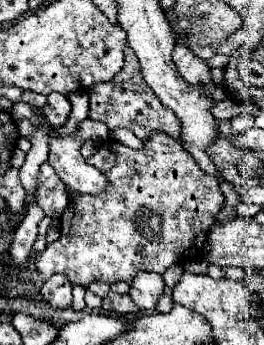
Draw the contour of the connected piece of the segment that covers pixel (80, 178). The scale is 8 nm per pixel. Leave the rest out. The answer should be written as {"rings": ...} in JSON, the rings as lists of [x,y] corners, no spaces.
{"rings":[[[91,118],[83,120],[79,126],[77,126],[77,132],[71,134],[71,136],[55,136],[49,132],[49,158],[47,162],[53,166],[53,170],[57,172],[57,176],[67,184],[67,188],[75,190],[75,192],[81,192],[81,194],[93,194],[93,192],[103,192],[103,188],[107,186],[107,178],[97,170],[97,168],[91,168],[85,164],[85,158],[79,154],[83,142],[89,137],[100,137],[100,139],[107,140],[108,128],[105,124],[99,124]]]}

